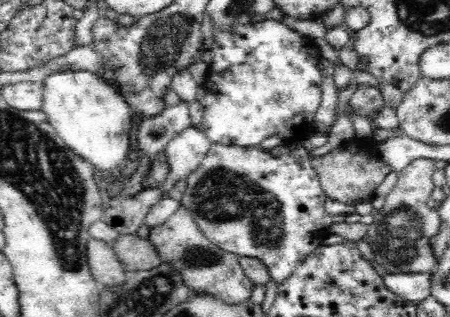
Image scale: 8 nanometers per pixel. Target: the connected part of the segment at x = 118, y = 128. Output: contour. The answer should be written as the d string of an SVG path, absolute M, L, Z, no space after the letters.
M58 71L46 77L43 81L43 105L41 111L47 116L49 122L66 146L78 154L89 165L102 171L116 171L122 165L122 159L128 153L130 147L130 129L132 129L132 115L130 107L124 102L124 98L113 85L107 85L103 79L86 71Z

